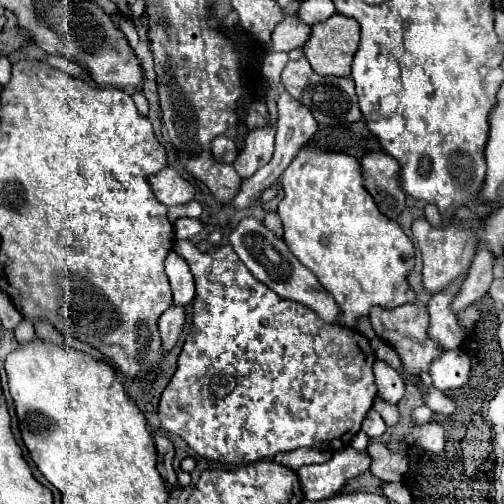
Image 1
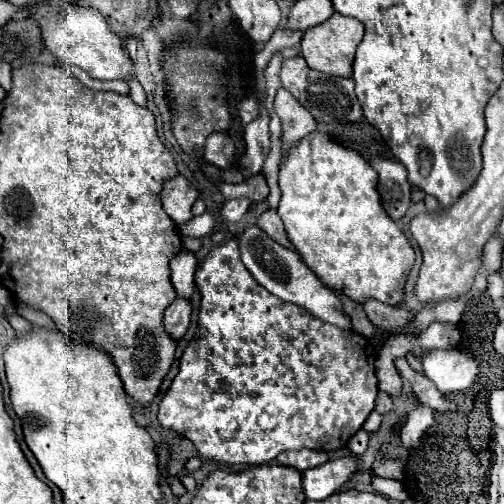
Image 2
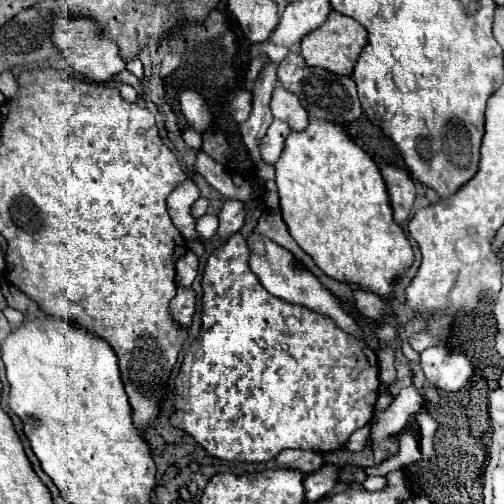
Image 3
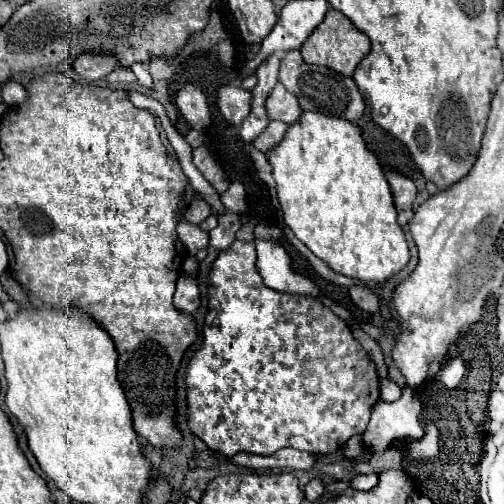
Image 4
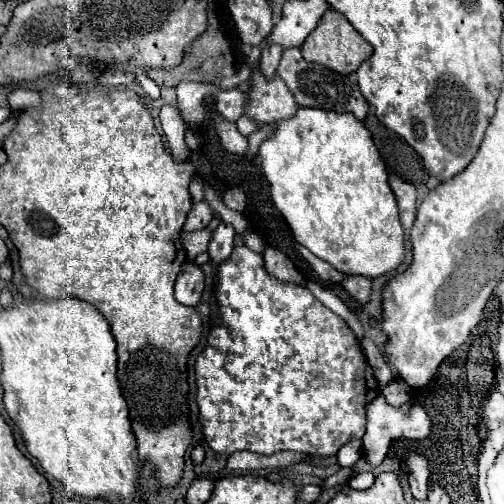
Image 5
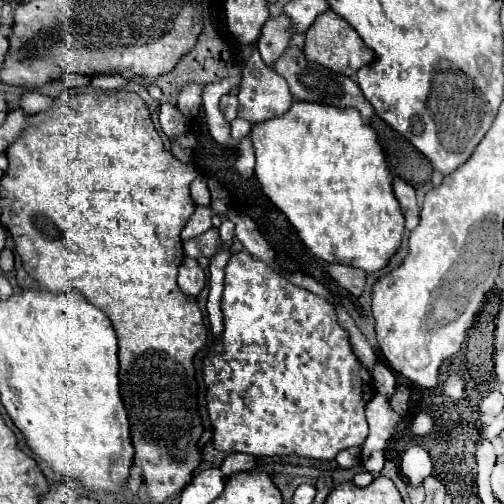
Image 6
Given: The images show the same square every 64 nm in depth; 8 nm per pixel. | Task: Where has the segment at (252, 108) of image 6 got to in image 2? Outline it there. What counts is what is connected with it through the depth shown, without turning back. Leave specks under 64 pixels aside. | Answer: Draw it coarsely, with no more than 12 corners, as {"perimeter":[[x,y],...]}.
{"perimeter":[[284,88],[274,110],[282,120],[282,156],[316,130],[316,120]]}

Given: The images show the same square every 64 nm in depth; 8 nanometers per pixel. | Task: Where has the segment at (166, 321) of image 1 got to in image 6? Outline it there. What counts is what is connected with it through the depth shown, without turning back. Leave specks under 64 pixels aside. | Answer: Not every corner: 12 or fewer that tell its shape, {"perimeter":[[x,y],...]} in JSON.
{"perimeter":[[184,258],[178,274],[180,292],[196,298],[206,284],[204,270]]}

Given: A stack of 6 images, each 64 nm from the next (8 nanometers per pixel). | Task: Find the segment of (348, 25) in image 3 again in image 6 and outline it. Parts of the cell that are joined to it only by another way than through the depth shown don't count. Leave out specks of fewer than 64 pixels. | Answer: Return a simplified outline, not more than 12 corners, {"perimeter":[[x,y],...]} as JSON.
{"perimeter":[[332,10],[306,32],[306,60],[344,76],[374,50]]}

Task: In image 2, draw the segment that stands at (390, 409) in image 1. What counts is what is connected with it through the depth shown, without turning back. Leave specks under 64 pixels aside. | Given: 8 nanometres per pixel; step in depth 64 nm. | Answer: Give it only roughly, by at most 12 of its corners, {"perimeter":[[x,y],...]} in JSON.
{"perimeter":[[379,391],[374,408],[385,415],[393,409],[392,398]]}

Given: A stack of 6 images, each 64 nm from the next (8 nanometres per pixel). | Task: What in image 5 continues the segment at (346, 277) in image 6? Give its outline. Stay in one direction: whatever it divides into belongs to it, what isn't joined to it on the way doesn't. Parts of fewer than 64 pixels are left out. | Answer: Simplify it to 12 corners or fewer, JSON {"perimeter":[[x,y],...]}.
{"perimeter":[[350,276],[342,282],[346,292],[366,304],[372,284],[364,276]]}

